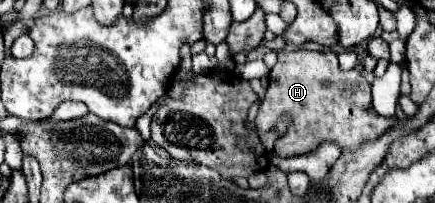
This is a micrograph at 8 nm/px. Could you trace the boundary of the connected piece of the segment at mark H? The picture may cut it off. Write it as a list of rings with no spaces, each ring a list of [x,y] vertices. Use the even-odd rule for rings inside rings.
[[[279,51],[279,59],[269,75],[273,85],[267,87],[265,99],[259,105],[255,127],[257,131],[269,131],[279,115],[293,115],[287,135],[275,141],[279,157],[313,153],[325,141],[341,147],[341,153],[351,149],[355,151],[363,143],[381,137],[397,121],[395,117],[381,117],[373,109],[371,87],[365,77],[355,69],[339,69],[339,61],[333,51]]]

